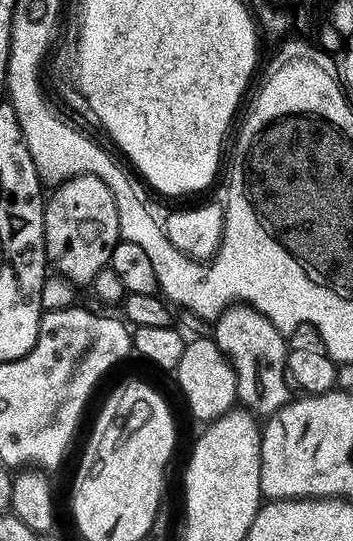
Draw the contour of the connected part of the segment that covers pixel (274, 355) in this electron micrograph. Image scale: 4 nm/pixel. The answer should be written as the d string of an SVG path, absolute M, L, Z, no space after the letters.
M248 304L229 305L212 325L211 338L224 356L229 357L237 376L237 399L258 418L268 418L291 399L287 379L286 337L271 321Z

